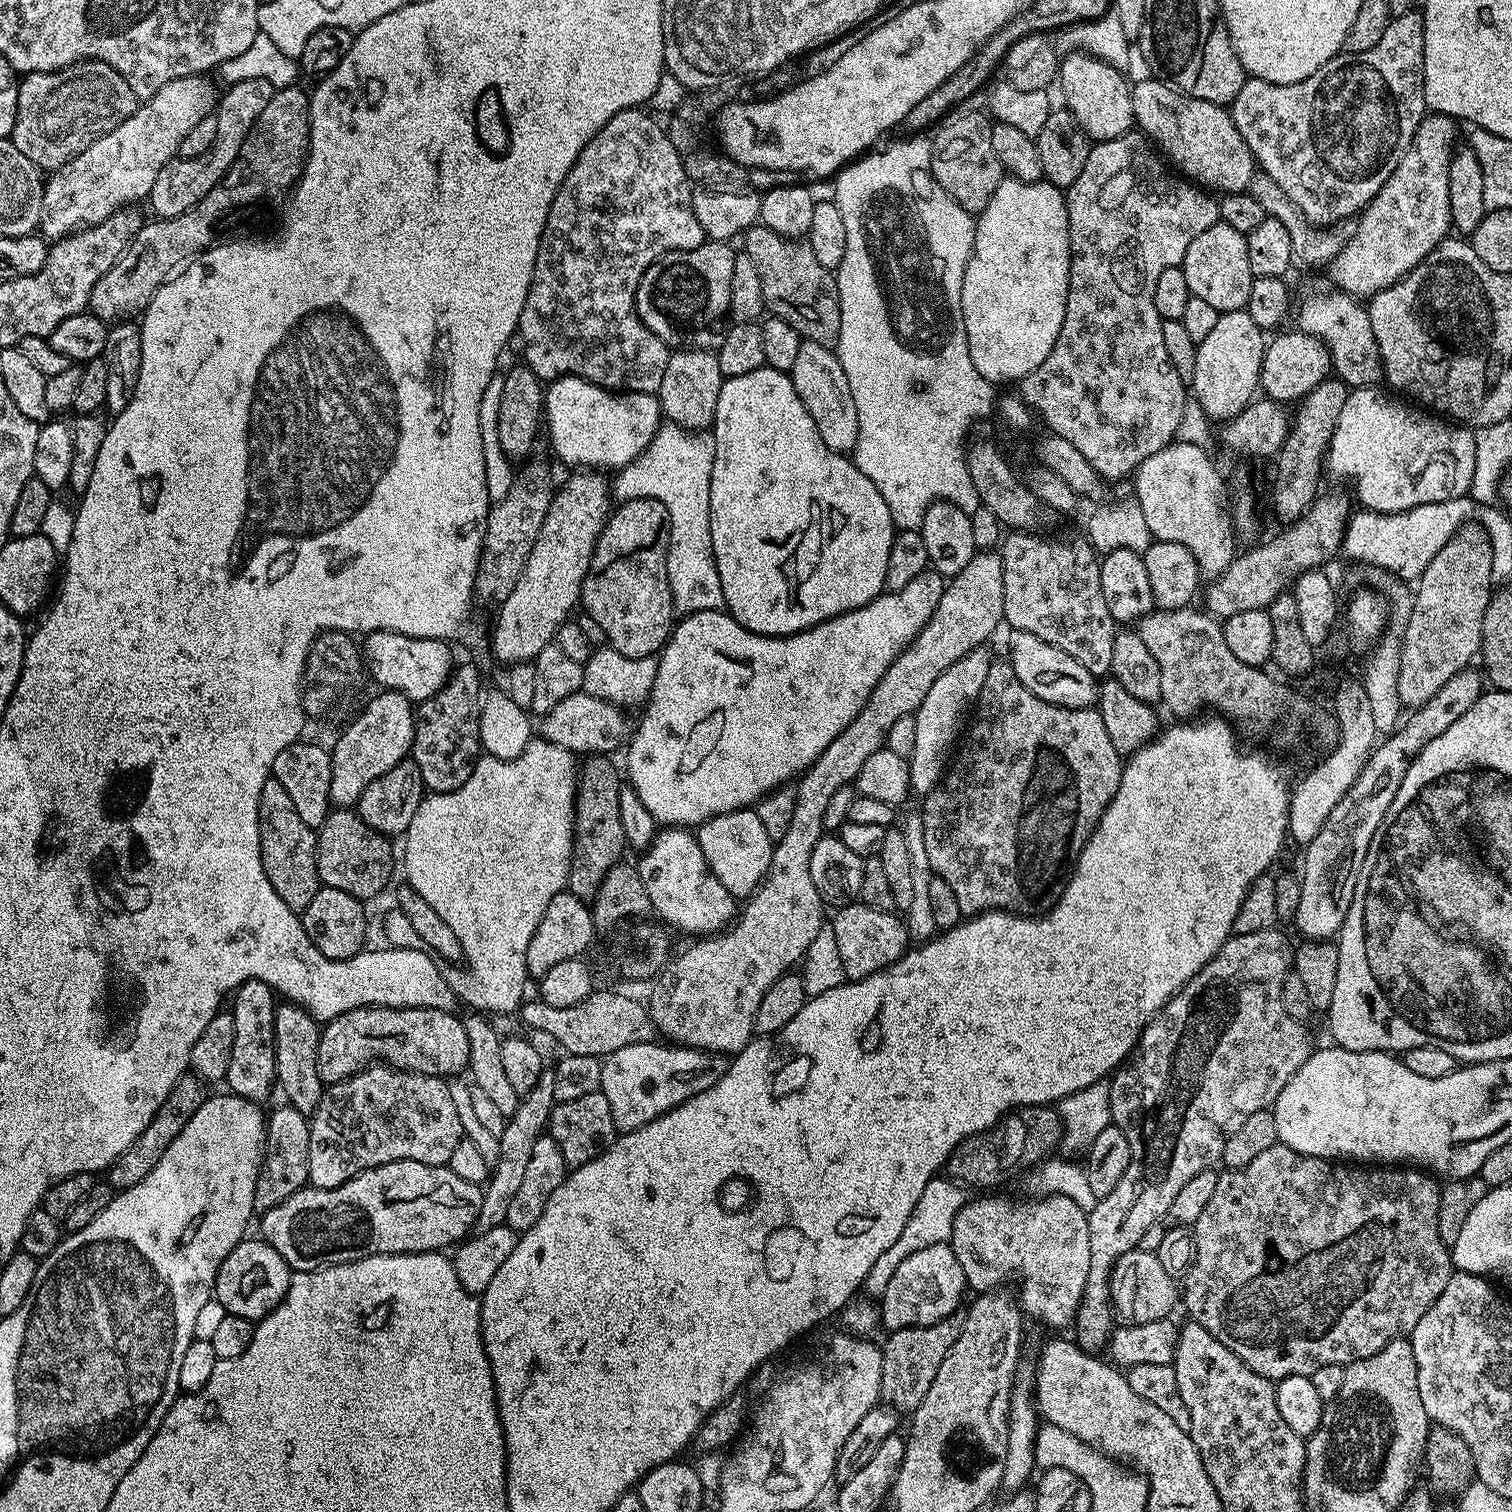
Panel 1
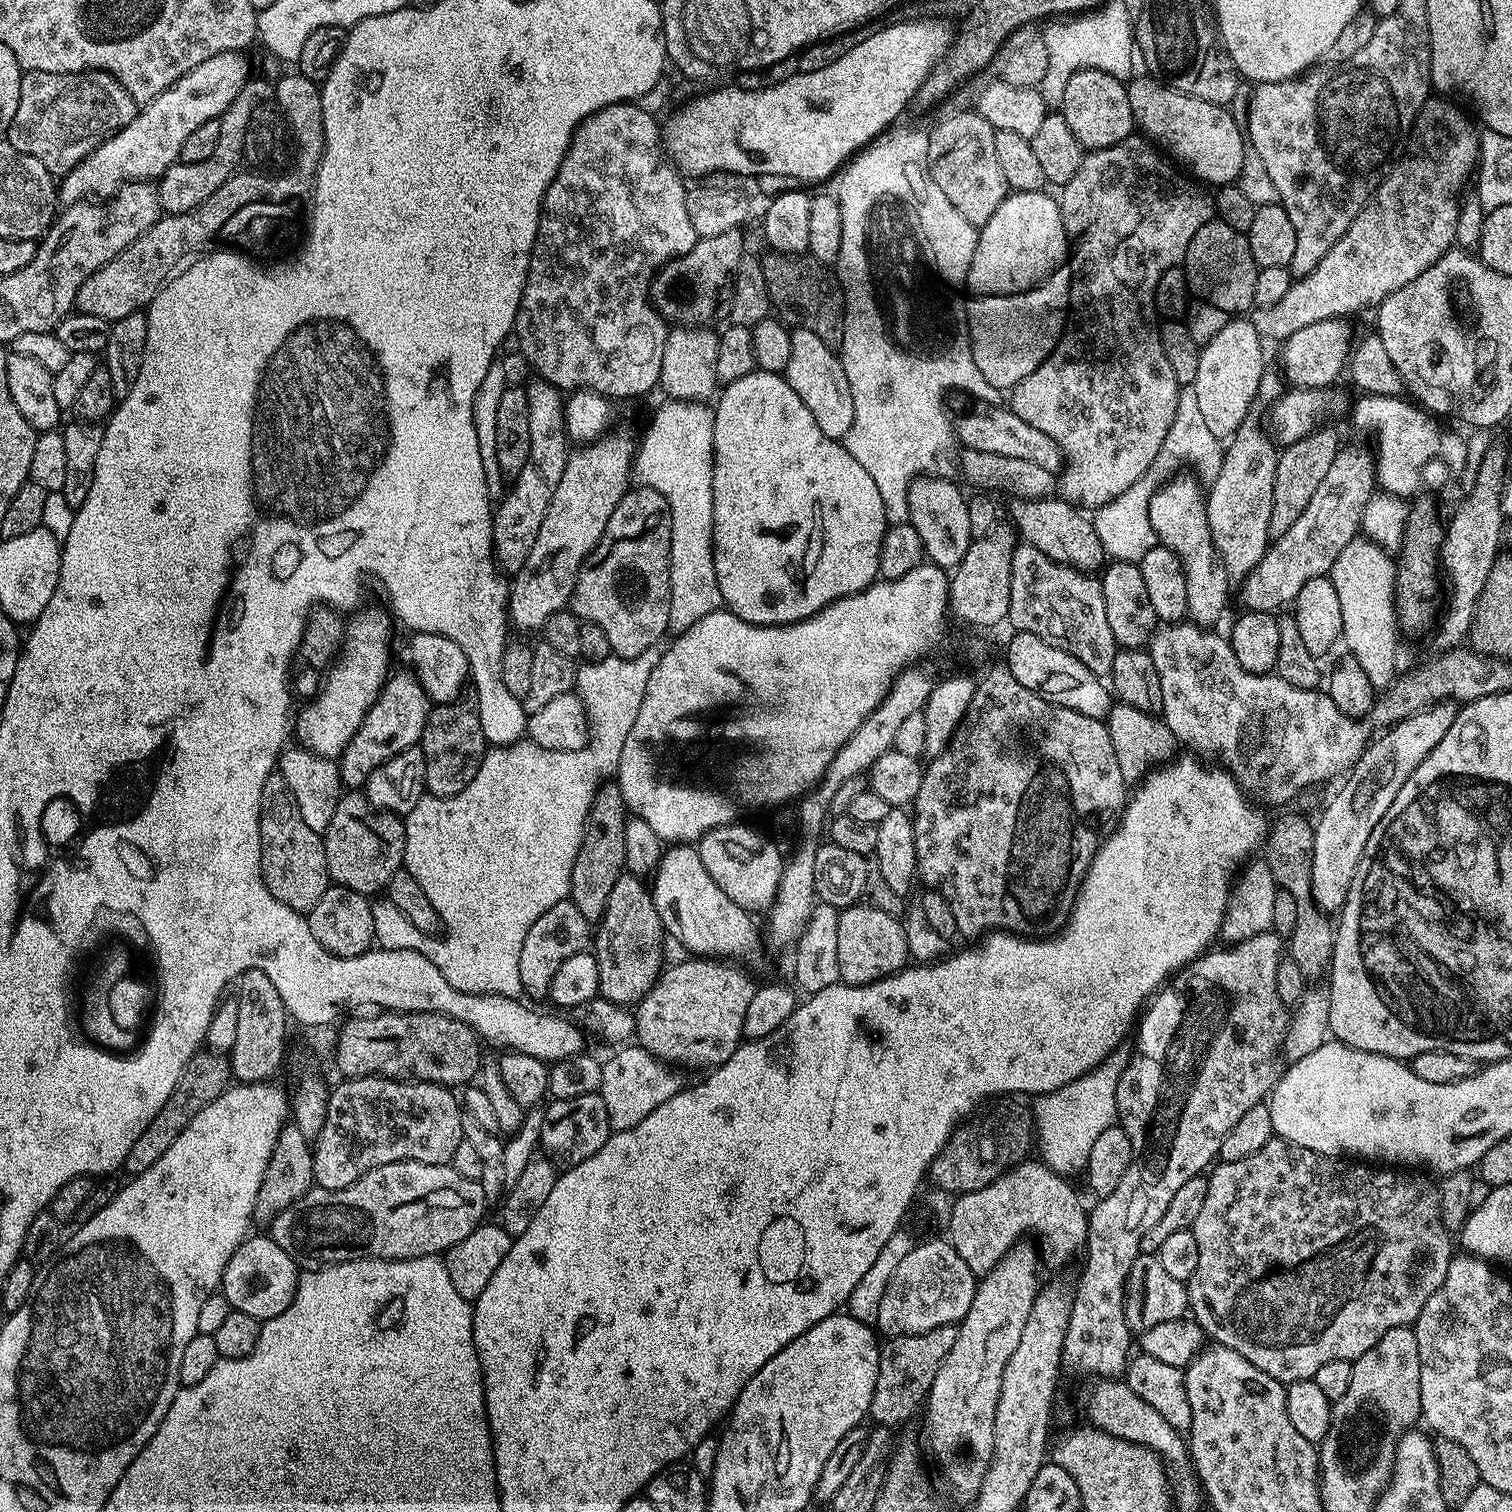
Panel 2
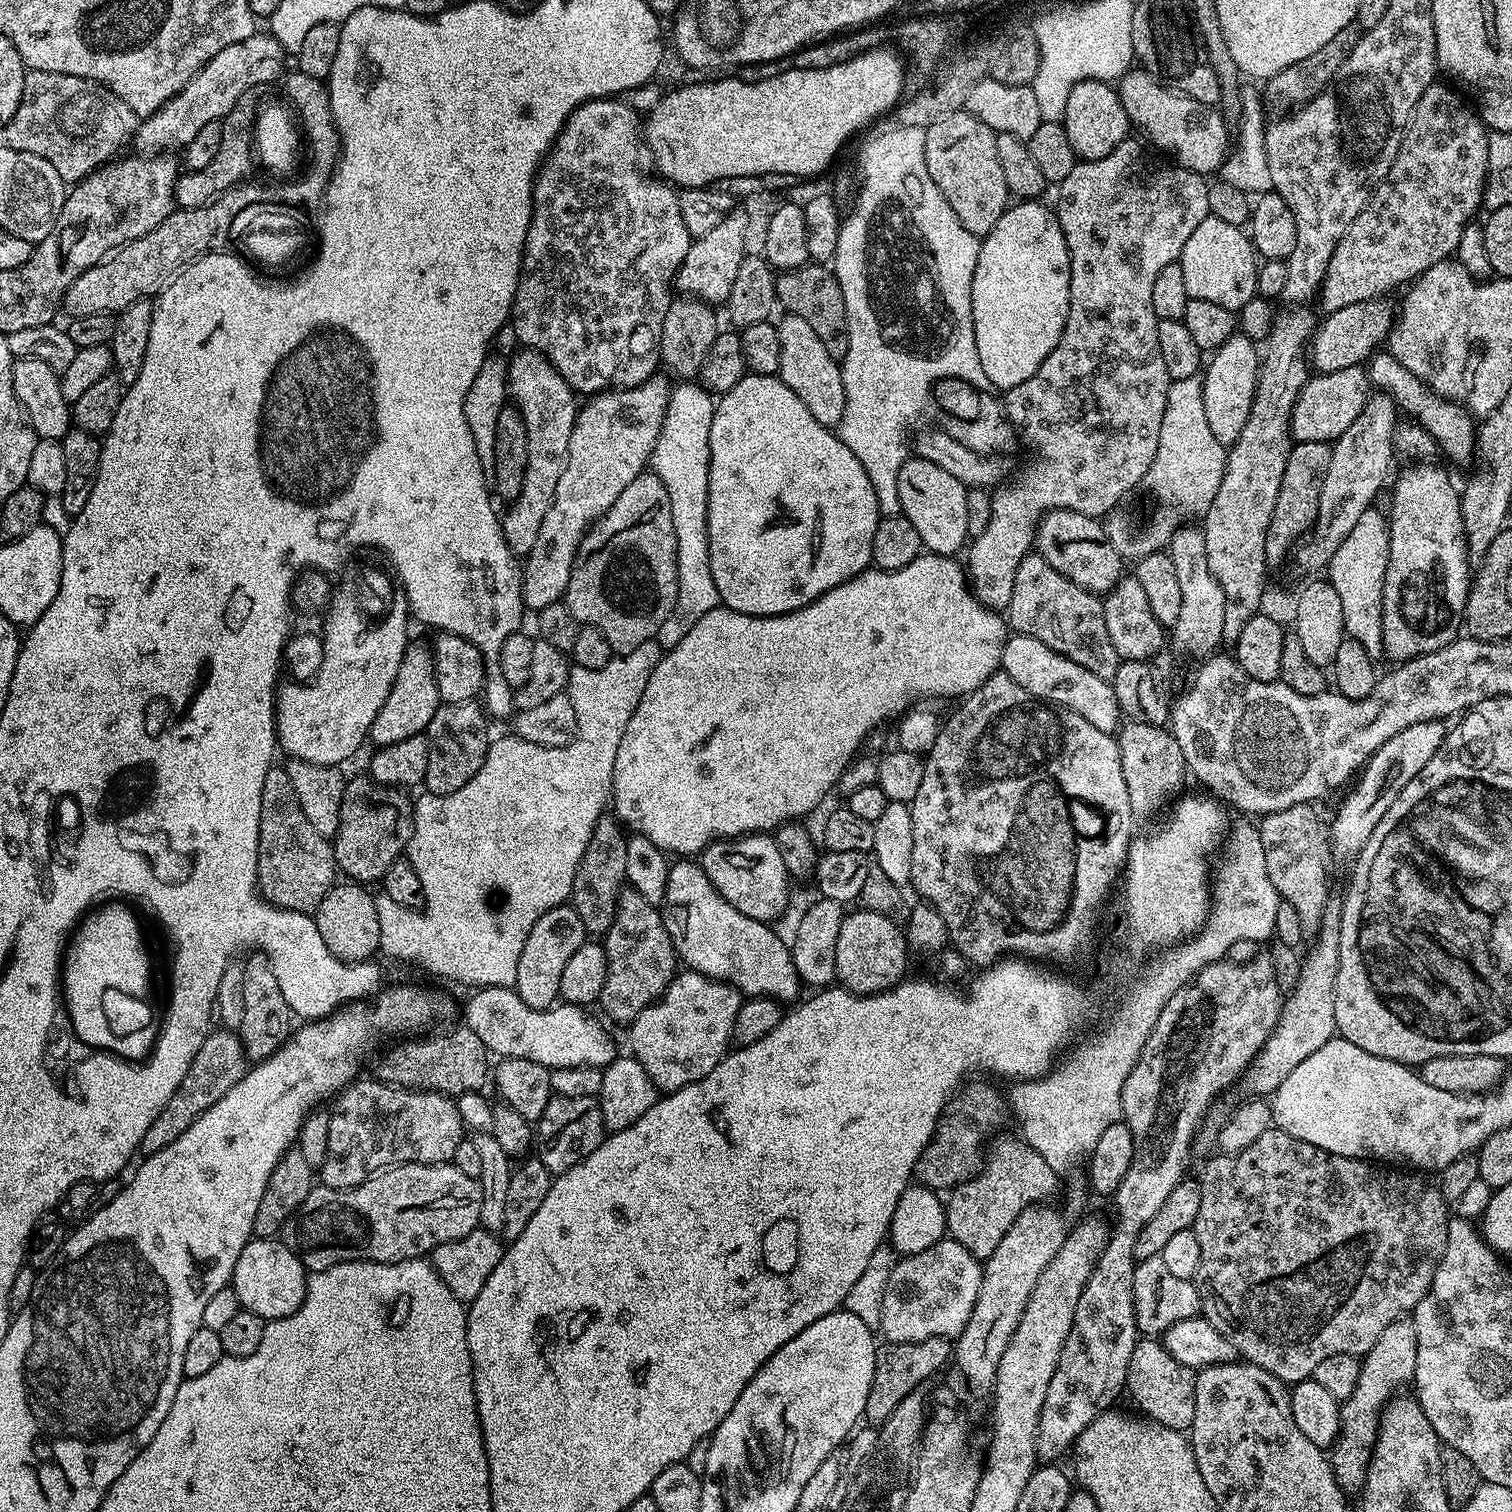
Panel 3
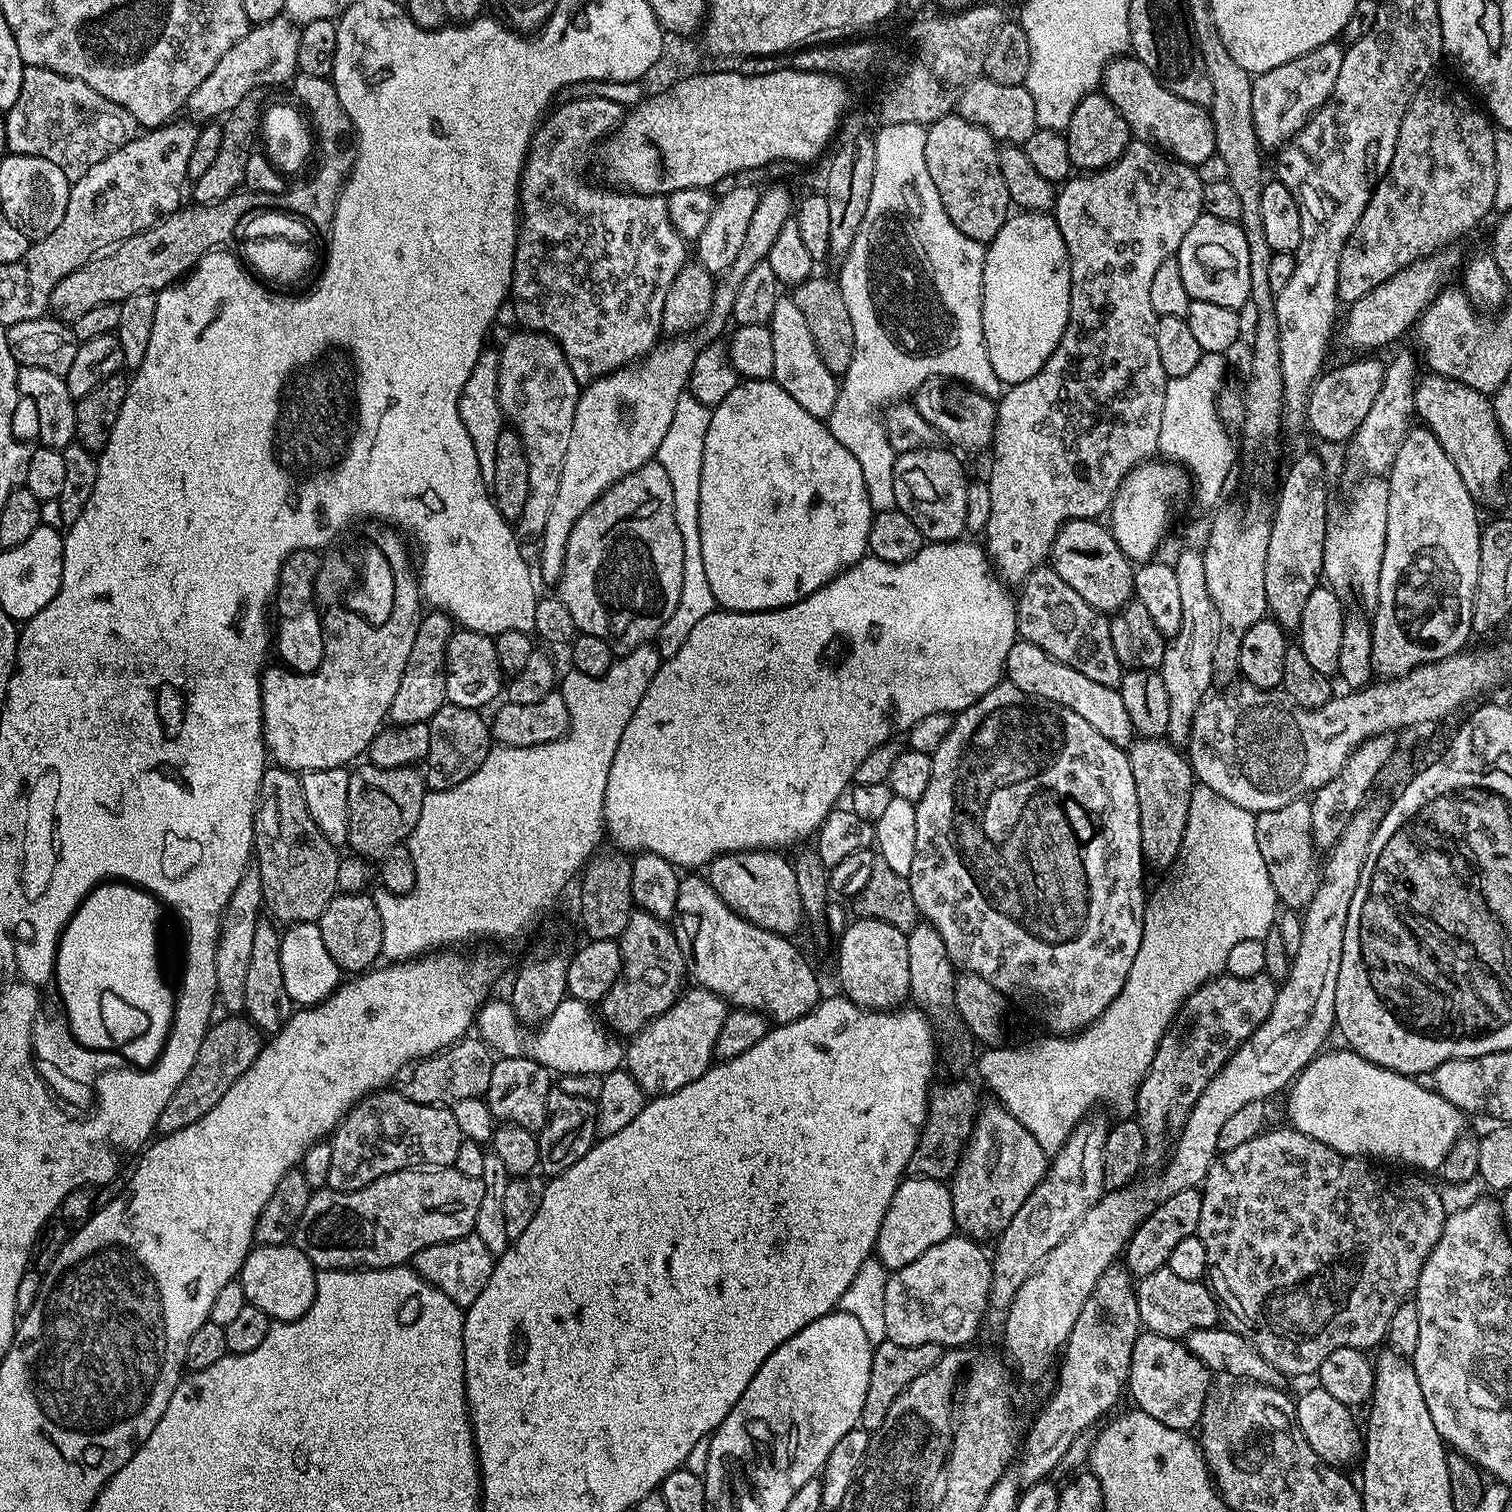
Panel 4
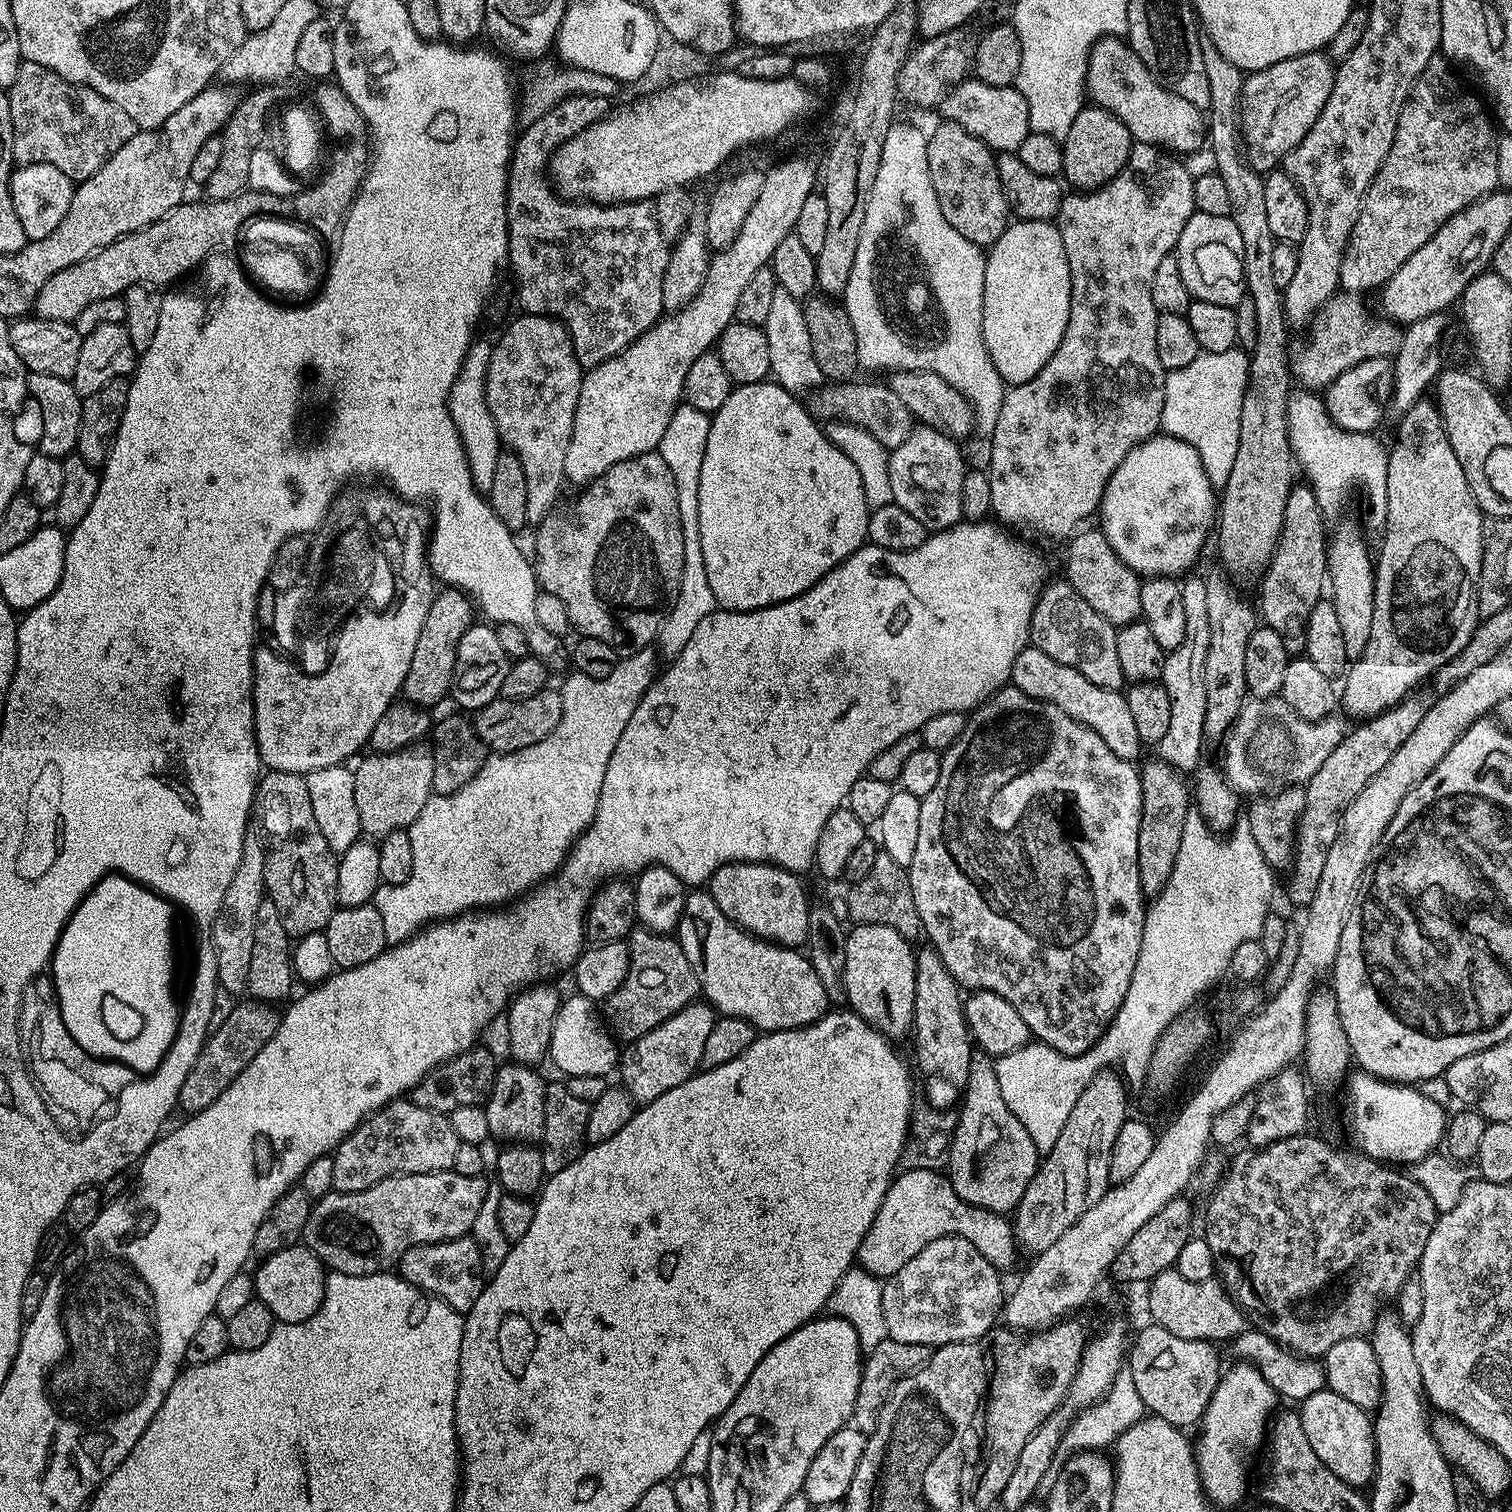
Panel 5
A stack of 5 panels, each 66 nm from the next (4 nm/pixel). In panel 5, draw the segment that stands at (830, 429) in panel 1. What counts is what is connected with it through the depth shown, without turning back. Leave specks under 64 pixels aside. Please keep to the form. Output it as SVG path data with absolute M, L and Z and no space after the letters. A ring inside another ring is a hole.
M776 287L770 302L770 314L762 327L770 346L771 379L797 398L803 397L803 392L815 393L825 383L825 378L814 359L814 346L810 346L810 330L806 330L803 303L794 299L785 288Z

